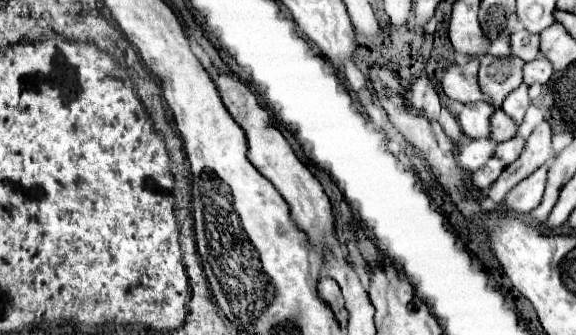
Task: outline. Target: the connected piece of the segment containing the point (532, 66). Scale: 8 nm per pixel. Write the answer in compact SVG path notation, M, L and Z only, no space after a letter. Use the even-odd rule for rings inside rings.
M540 57L534 61L528 61L524 65L524 83L532 85L532 83L546 83L552 75L552 65L548 59Z

